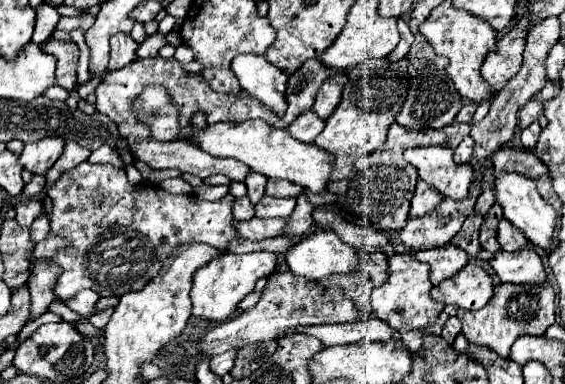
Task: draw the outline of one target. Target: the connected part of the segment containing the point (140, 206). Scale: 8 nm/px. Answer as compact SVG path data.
M83 161L77 167L63 171L61 177L49 189L47 197L51 197L51 201L53 201L53 213L49 217L49 221L51 221L51 233L67 233L67 239L69 239L67 249L63 249L63 253L59 253L59 265L63 267L63 275L59 277L59 281L55 285L55 293L61 299L73 297L75 293L79 293L83 289L93 289L93 291L97 291L99 295L105 295L105 297L113 297L113 295L121 297L121 295L125 295L129 291L143 289L151 279L155 279L159 275L159 269L163 267L163 261L171 255L171 251L177 245L183 245L183 243L205 243L205 245L215 247L219 253L225 253L227 247L229 247L229 243L233 239L241 239L241 235L237 233L237 229L233 225L233 201L235 201L233 195L225 195L219 201L201 201L195 195L171 195L171 193L167 193L167 191L163 191L161 187L155 187L155 185L131 185L129 179L127 179L127 175L125 175L125 169L109 165L109 163L107 165L93 165L89 161Z

